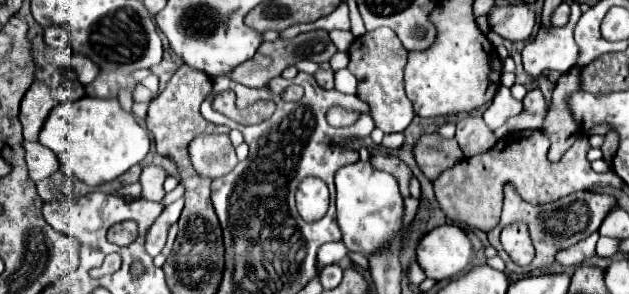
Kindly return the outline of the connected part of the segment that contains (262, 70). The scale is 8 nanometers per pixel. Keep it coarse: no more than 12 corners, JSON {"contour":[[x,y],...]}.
{"contour":[[325,30],[263,42],[229,78],[261,88],[299,60],[337,52]]}

